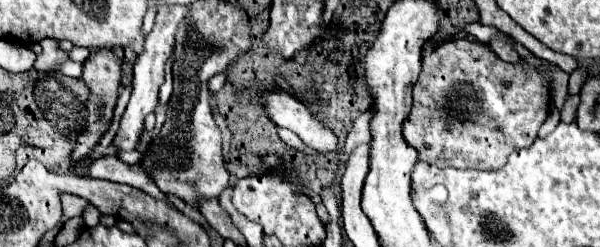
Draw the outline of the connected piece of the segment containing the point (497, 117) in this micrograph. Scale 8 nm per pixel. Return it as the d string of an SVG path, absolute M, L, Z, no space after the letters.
M450 40L422 58L422 72L412 90L414 102L410 116L402 124L404 140L418 150L420 160L438 168L476 168L480 164L506 164L516 148L530 146L548 112L548 78L526 62L508 64L500 60L488 44L476 40Z

